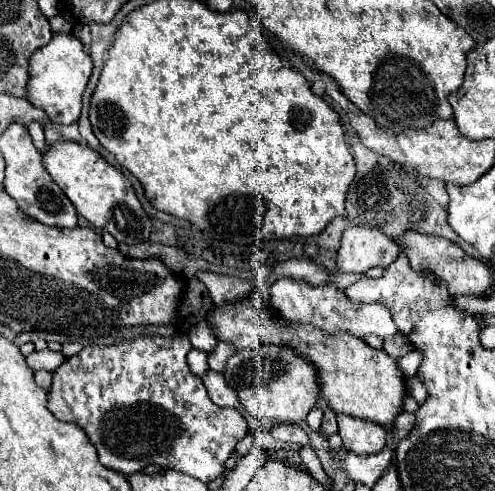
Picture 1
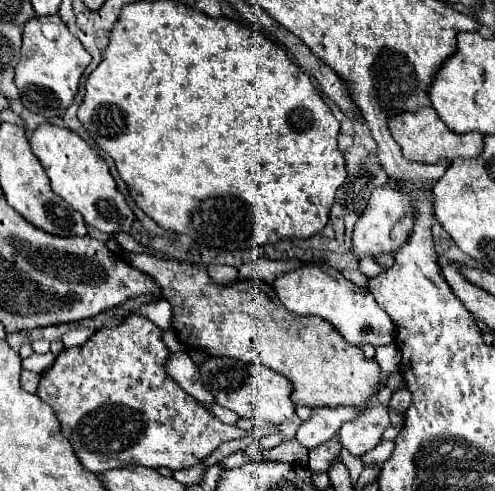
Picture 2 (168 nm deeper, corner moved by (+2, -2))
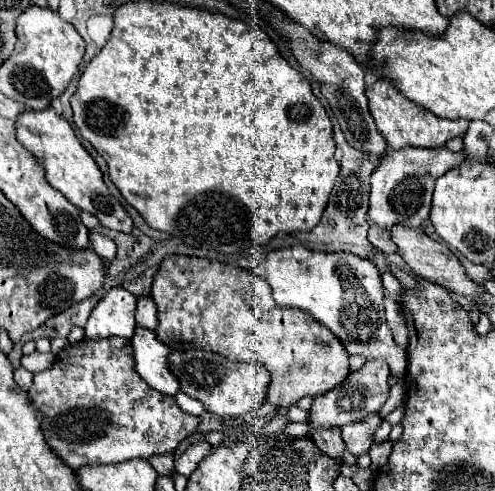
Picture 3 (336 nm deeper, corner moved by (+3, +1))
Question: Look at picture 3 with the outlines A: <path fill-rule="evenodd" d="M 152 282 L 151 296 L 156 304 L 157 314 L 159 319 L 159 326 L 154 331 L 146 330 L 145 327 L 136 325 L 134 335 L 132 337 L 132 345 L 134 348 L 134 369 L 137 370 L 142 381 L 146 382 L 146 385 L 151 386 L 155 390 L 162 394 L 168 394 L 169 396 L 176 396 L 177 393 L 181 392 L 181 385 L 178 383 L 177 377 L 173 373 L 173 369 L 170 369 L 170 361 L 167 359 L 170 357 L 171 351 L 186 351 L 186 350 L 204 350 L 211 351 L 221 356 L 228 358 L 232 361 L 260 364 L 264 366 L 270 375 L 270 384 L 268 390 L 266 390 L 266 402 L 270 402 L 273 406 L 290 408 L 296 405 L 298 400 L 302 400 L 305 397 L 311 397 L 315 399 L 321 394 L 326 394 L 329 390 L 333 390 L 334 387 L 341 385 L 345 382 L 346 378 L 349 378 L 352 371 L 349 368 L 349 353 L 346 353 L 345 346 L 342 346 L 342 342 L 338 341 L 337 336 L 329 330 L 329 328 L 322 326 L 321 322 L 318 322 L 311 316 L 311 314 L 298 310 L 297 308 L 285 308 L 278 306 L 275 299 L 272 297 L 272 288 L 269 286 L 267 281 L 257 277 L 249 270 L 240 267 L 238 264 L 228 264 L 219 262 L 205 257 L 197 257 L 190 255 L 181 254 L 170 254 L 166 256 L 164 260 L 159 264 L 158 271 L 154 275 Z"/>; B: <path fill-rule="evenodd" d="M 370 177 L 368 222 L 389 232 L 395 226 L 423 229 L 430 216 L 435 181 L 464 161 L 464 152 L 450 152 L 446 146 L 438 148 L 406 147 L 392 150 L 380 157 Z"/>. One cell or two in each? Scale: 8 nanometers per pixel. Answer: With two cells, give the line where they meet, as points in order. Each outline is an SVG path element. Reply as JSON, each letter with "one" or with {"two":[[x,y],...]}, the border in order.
{"A":{"two":[[154,331],[155,335],[171,350]]},"B":"one"}

